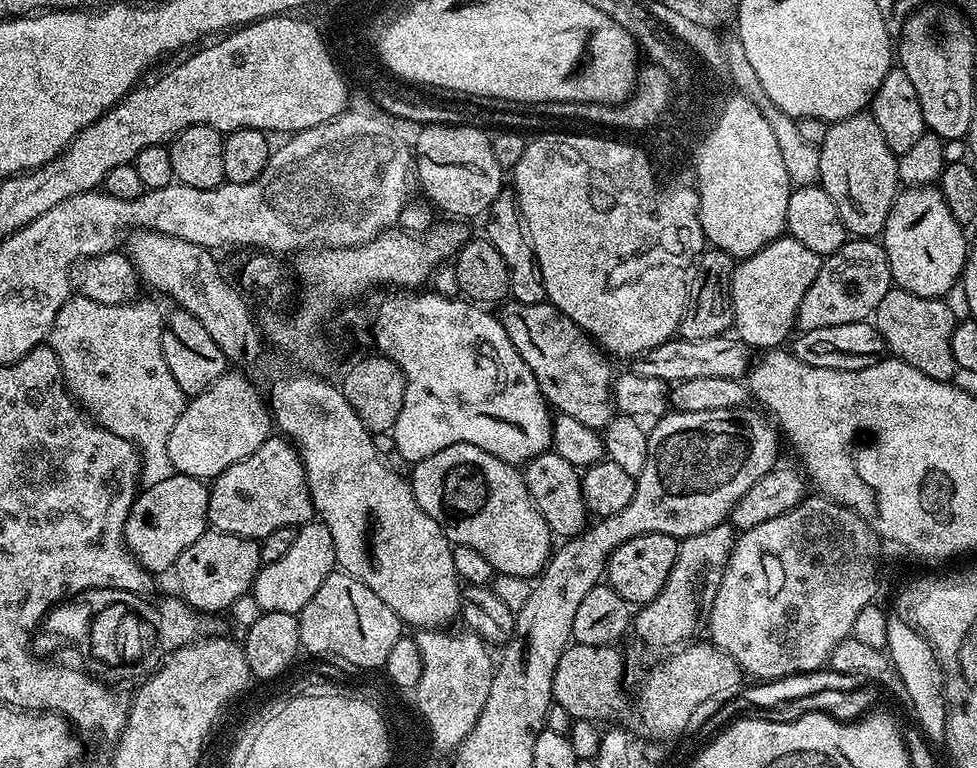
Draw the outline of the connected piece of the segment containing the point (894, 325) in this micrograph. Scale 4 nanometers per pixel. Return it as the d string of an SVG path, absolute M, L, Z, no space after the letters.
M893 286L888 289L886 298L878 302L874 323L882 334L885 349L895 359L914 366L914 370L922 370L922 374L935 380L951 381L957 367L954 354L950 354L950 338L958 321L944 298L922 298Z

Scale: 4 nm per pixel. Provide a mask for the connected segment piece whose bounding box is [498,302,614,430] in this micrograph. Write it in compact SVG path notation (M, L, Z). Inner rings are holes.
M508 302L504 306L504 313L498 316L500 325L506 330L510 342L514 342L514 350L518 350L522 362L530 366L530 374L534 374L540 392L549 405L559 415L582 422L582 426L605 429L614 419L614 371L608 365L609 357L601 351L596 341L571 318L562 315L554 305L547 302Z

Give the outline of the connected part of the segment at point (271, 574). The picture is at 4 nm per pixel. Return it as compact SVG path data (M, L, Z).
M309 522L297 531L290 551L278 562L263 565L252 583L250 593L260 607L261 612L281 612L282 614L299 614L318 594L318 586L334 570L332 539L330 530L319 522Z

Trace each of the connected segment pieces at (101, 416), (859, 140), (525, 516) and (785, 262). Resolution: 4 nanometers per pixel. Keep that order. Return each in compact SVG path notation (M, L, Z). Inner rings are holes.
M76 294L54 318L47 343L54 350L73 400L106 430L126 438L142 453L140 482L147 486L174 475L168 443L186 397L162 354L165 313L152 300L103 304Z
M867 111L845 120L835 121L829 127L820 149L819 187L830 194L844 223L844 231L852 238L876 238L886 226L890 206L896 200L898 185L898 156L886 146L878 122Z
M451 444L435 452L433 456L422 458L411 465L410 471L412 493L418 506L422 506L422 510L426 510L426 514L430 514L434 522L438 522L449 544L461 544L470 546L470 550L478 550L478 554L482 554L482 558L490 562L493 573L502 576L514 574L536 578L544 571L544 565L554 551L554 533L548 529L542 514L534 506L526 490L523 471L517 465L507 464L505 460L500 460L478 446Z
M785 234L733 267L732 322L735 335L743 344L752 350L776 350L793 335L798 306L806 290L810 290L810 282L818 278L821 263L817 252Z

